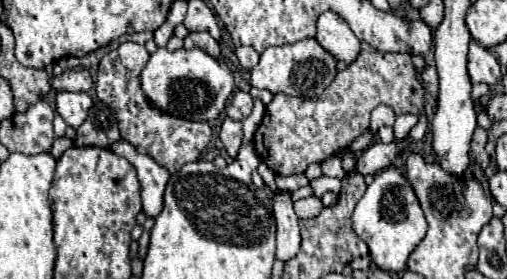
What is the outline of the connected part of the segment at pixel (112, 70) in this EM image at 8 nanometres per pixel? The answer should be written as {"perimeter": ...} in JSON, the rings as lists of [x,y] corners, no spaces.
{"perimeter":[[[137,44],[137,70],[129,70],[123,62],[121,56],[115,50],[107,52],[101,62],[99,62],[99,72],[97,72],[97,98],[105,102],[109,108],[113,108],[115,118],[119,122],[121,138],[129,142],[139,154],[151,156],[159,166],[163,166],[169,174],[179,172],[185,164],[197,162],[201,152],[207,148],[211,142],[211,126],[207,122],[193,122],[185,120],[179,116],[171,116],[161,112],[143,92],[141,88],[141,72],[149,60],[149,52]]]}

